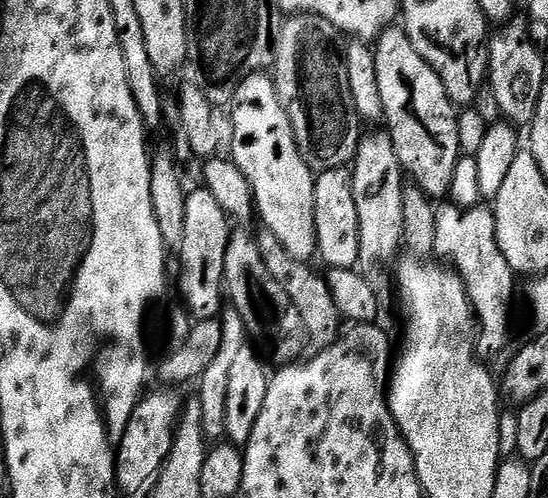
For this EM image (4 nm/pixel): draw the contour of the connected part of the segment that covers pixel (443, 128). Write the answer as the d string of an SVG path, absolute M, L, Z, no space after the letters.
M392 25L374 40L377 61L377 89L381 89L381 105L386 130L404 172L413 178L414 186L426 195L446 196L451 189L453 169L461 157L458 143L456 104L445 93L441 77L413 49L413 41L402 26Z

